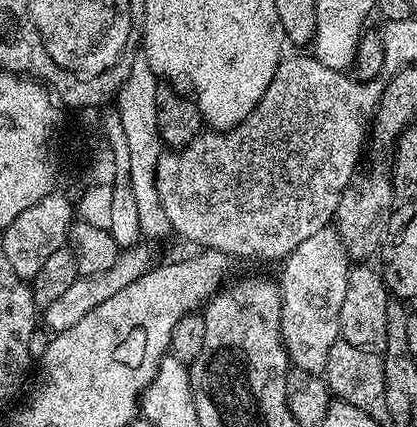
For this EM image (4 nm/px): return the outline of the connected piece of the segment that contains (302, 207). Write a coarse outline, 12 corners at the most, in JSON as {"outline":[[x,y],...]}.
{"outline":[[385,83],[307,95],[161,155],[172,232],[282,261],[332,226]]}

